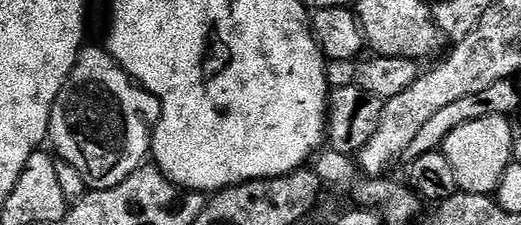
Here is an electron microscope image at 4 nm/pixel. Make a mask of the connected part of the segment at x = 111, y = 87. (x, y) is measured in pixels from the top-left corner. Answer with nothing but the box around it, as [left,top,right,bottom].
[48,47,160,190]

